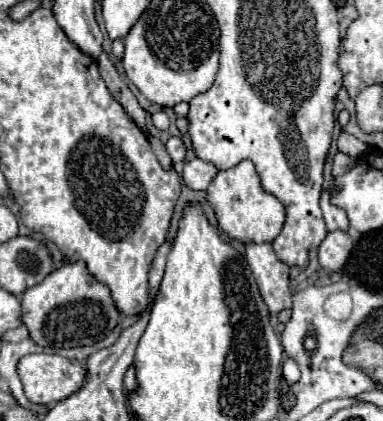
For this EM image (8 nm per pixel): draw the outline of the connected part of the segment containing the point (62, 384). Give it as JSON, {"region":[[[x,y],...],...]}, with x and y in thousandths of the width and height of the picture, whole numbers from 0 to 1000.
{"region":[[[73,841],[47,860],[47,888],[63,912],[63,931],[84,960],[136,960],[157,955],[193,931],[204,931],[225,898],[225,869],[204,855],[178,855],[146,841]]]}

